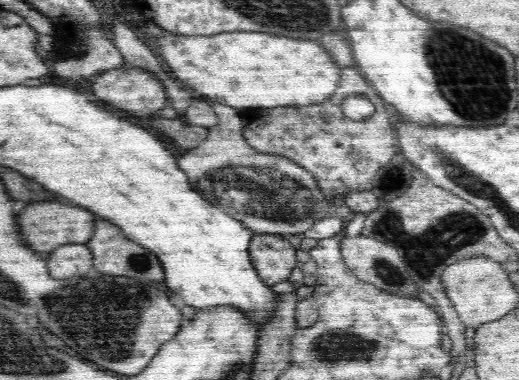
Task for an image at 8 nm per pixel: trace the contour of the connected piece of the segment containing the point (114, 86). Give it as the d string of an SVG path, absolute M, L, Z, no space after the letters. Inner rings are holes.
M128 65L102 71L95 78L91 89L96 100L124 111L130 111L136 117L158 115L162 109L170 105L164 84L152 72L136 66Z

